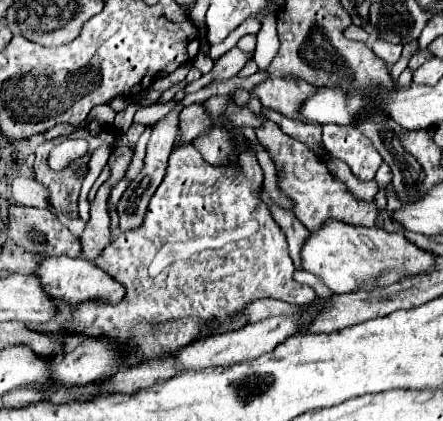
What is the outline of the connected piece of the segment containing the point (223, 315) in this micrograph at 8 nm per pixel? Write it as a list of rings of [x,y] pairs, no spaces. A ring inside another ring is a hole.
[[[191,143],[177,147],[169,157],[163,183],[149,201],[149,211],[141,229],[115,237],[95,261],[103,271],[127,287],[127,301],[119,303],[119,307],[109,307],[105,303],[81,303],[73,313],[73,321],[63,323],[65,331],[93,337],[111,335],[121,341],[135,339],[139,347],[143,347],[143,359],[139,359],[143,363],[195,341],[193,333],[201,321],[207,321],[215,333],[233,331],[239,323],[233,325],[229,317],[235,311],[241,311],[251,299],[275,297],[289,303],[311,303],[315,299],[315,291],[293,279],[293,263],[287,251],[285,235],[275,223],[269,205],[261,199],[263,181],[263,170],[249,153],[241,155],[235,165],[213,167],[201,159],[199,151],[195,151]],[[159,323],[171,325],[157,327],[157,331],[155,327],[149,327]],[[173,323],[183,333],[189,331],[189,335],[173,335]]]

